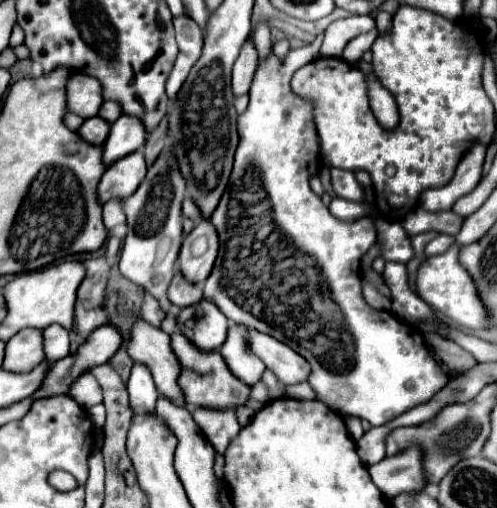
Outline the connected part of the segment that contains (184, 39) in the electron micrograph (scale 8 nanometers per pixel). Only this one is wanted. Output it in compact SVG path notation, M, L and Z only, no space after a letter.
M174 16L174 28L176 28L176 42L180 48L180 54L172 66L172 72L166 80L166 94L174 98L186 80L190 68L200 56L202 50L202 30L190 16Z

